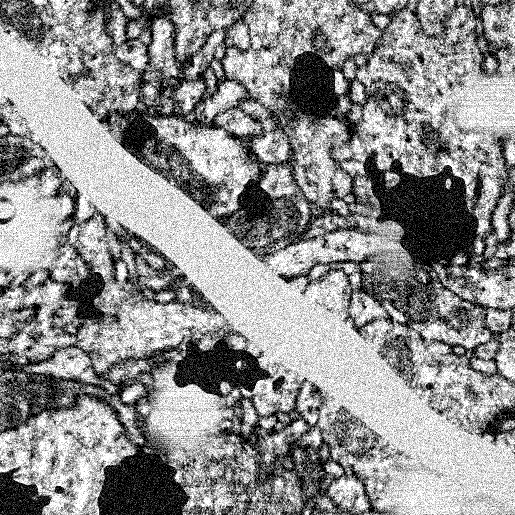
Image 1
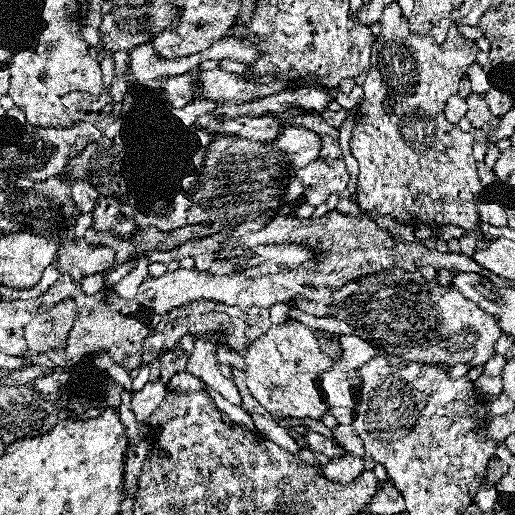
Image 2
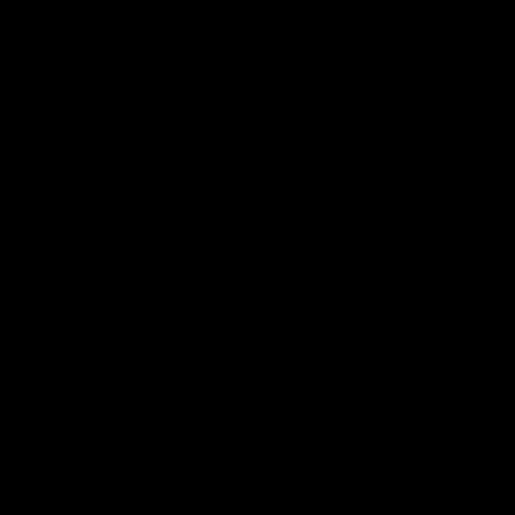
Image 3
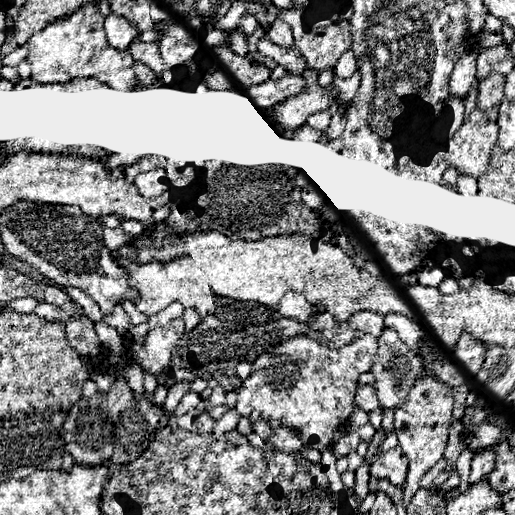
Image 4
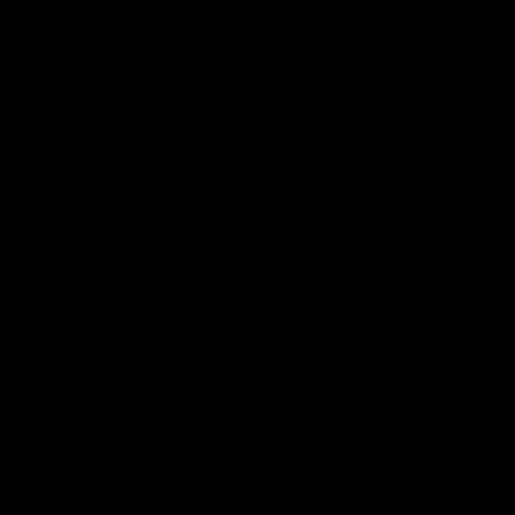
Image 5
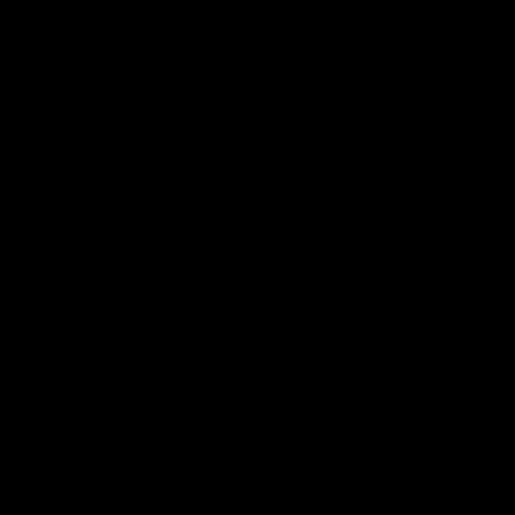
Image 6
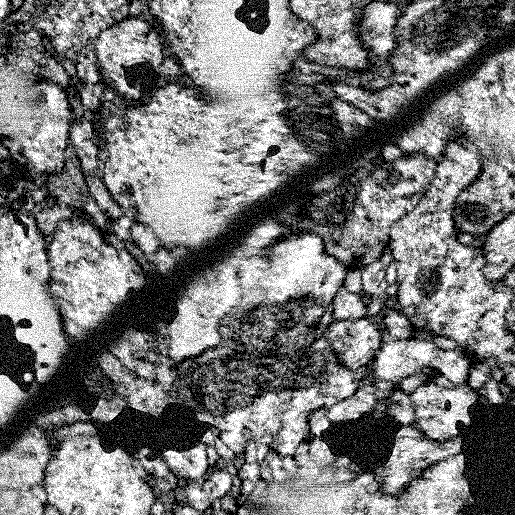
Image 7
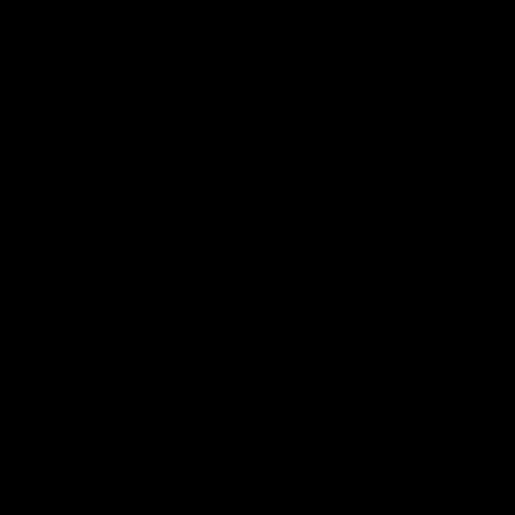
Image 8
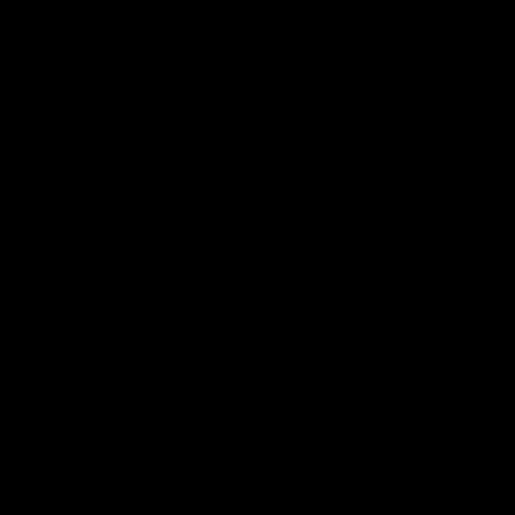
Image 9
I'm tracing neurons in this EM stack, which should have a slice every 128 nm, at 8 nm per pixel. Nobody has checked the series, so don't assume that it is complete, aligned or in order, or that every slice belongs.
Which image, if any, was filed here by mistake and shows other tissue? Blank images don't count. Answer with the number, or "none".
7

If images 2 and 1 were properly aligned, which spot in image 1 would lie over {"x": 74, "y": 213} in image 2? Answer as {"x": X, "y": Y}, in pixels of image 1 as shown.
{"x": 61, "y": 216}

